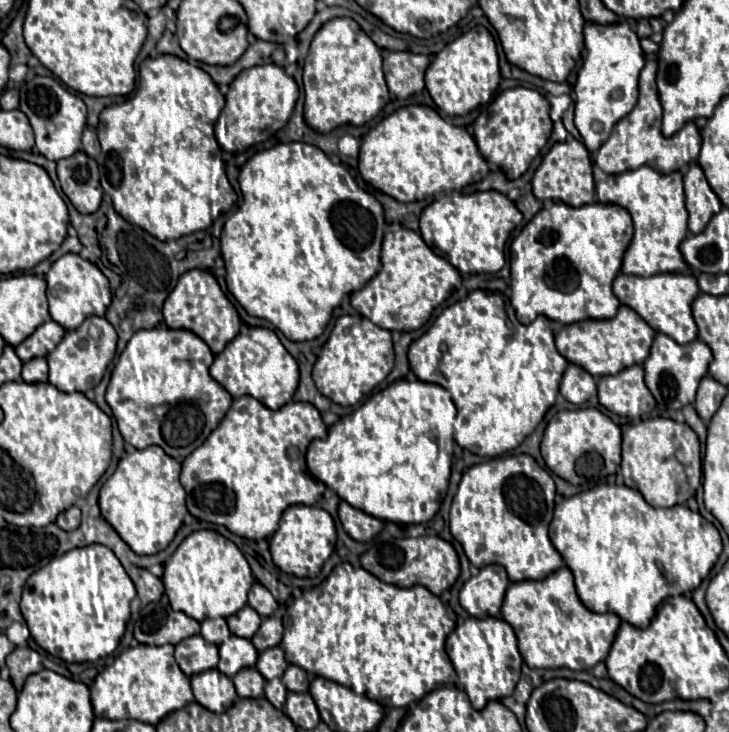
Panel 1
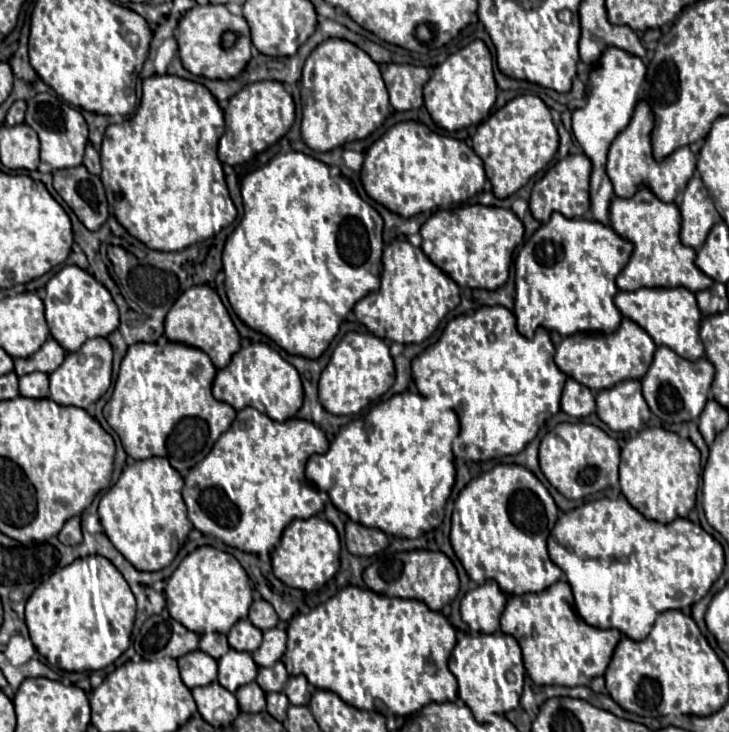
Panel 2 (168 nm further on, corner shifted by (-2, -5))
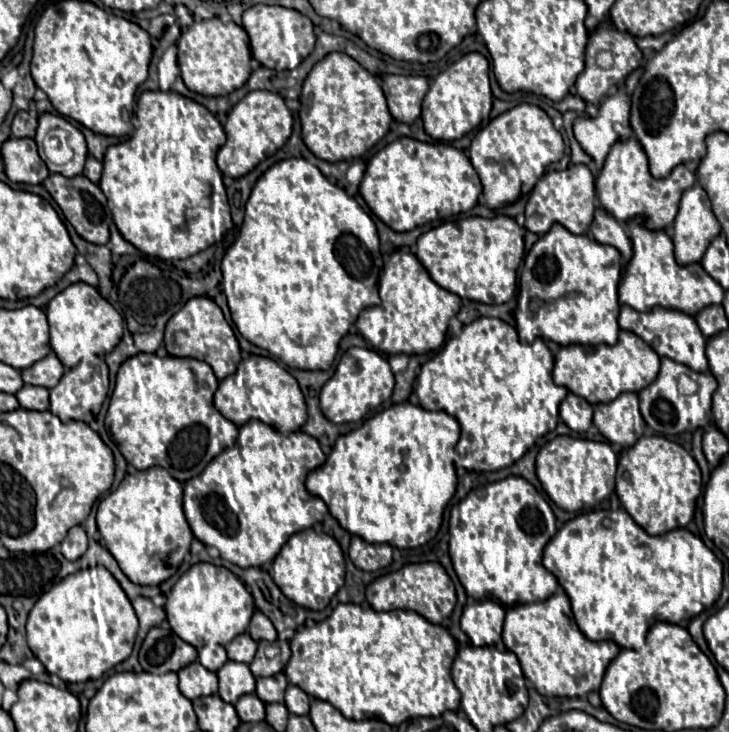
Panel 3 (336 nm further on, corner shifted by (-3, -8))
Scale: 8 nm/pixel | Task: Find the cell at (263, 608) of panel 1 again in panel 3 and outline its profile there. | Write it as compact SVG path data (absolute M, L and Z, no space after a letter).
M259 610L255 612L255 616L251 618L249 624L249 636L259 642L259 640L267 640L267 642L275 642L277 640L277 632L271 624L271 620L267 620L267 616L263 616Z

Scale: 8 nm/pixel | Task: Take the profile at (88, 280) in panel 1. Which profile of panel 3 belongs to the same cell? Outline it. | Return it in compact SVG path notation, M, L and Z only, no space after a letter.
M71 284L65 292L57 294L45 308L51 326L51 348L65 368L73 368L89 354L109 354L123 336L123 320L115 308L89 284Z

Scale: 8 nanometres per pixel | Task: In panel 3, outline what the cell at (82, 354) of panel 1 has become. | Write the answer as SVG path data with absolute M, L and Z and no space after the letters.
M95 356L91 362L81 362L79 366L67 370L59 384L51 388L51 412L61 422L85 422L89 424L101 410L101 404L109 390L109 370L103 358Z

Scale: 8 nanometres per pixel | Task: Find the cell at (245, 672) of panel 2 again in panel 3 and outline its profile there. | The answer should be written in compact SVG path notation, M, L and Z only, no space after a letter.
M227 662L219 672L219 696L229 704L235 704L239 696L255 692L255 678L247 664Z

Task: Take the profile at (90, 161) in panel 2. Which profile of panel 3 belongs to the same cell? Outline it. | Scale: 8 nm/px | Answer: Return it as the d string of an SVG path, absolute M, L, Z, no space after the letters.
M93 156L87 158L87 164L85 164L85 176L93 182L93 184L99 184L99 178L101 178L101 172L103 172L103 164L97 162Z

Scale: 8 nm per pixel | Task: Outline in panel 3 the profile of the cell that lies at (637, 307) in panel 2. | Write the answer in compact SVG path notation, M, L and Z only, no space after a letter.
M623 306L621 314L619 314L619 326L623 330L629 330L629 332L637 334L639 338L643 338L657 352L657 356L665 356L665 358L671 358L675 362L687 364L695 372L707 372L709 370L707 356L705 356L707 340L699 332L699 326L695 324L695 320L689 314L683 314L679 310L659 308L659 306L647 314L641 314L629 306Z

